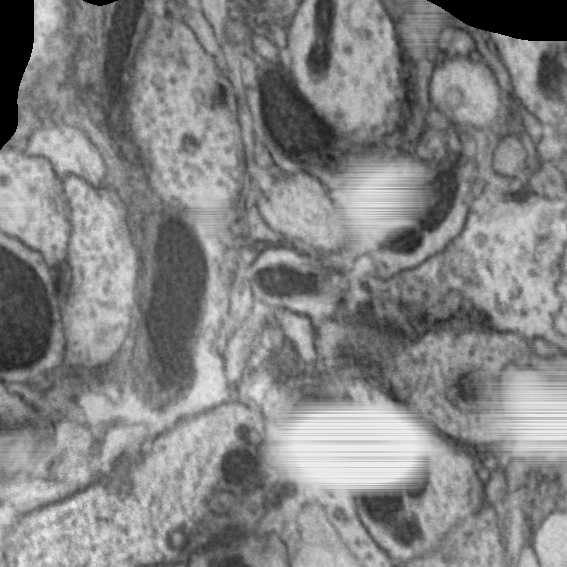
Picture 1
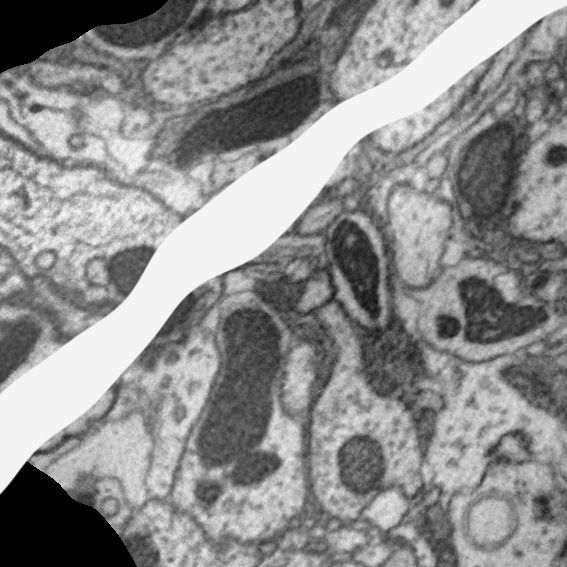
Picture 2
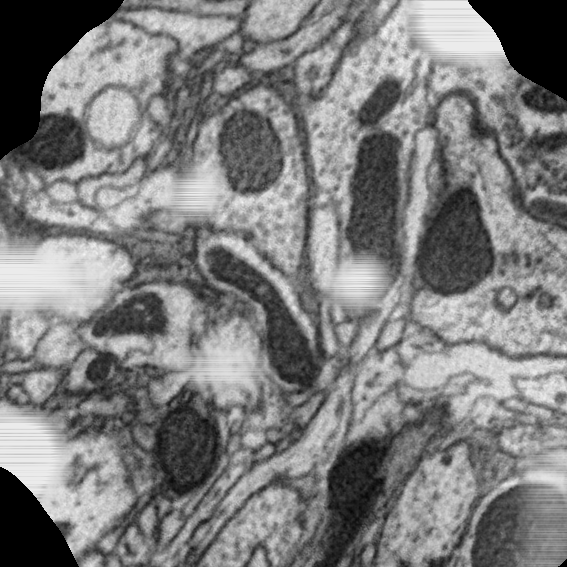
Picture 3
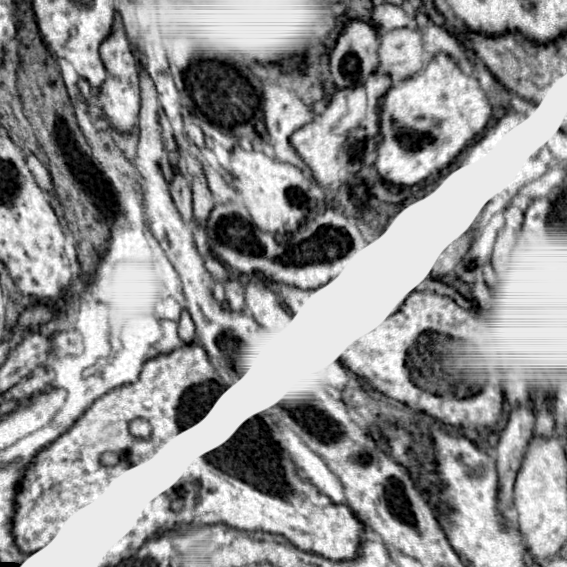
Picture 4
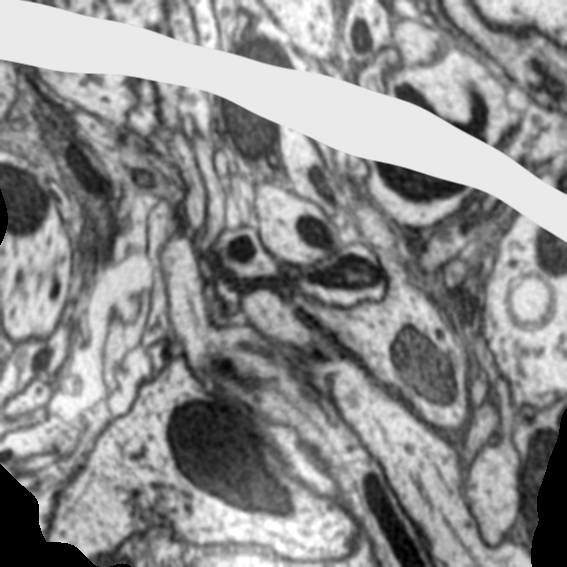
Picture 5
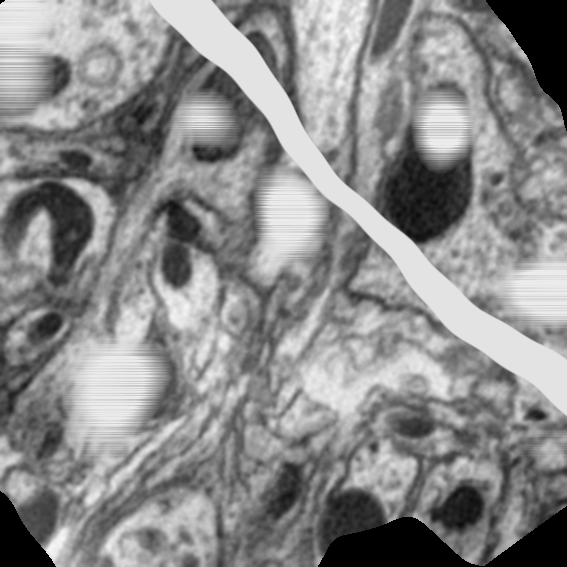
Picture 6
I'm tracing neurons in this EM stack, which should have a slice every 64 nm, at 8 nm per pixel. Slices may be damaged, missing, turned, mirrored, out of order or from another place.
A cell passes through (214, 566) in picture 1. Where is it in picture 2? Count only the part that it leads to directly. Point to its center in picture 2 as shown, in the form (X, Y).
(24, 349)

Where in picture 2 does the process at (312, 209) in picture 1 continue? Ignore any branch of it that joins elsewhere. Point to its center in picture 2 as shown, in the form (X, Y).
(420, 224)

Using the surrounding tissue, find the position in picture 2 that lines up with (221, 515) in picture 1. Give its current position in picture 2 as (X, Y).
(86, 281)

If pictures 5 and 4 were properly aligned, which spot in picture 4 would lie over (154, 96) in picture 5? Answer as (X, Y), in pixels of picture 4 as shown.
(128, 71)

